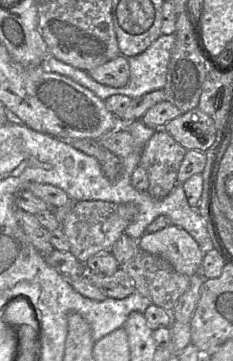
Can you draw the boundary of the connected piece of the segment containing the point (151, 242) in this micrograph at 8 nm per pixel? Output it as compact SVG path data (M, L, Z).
M169 225L159 231L144 233L138 247L167 260L174 269L191 277L201 272L204 254L195 239L184 229Z

